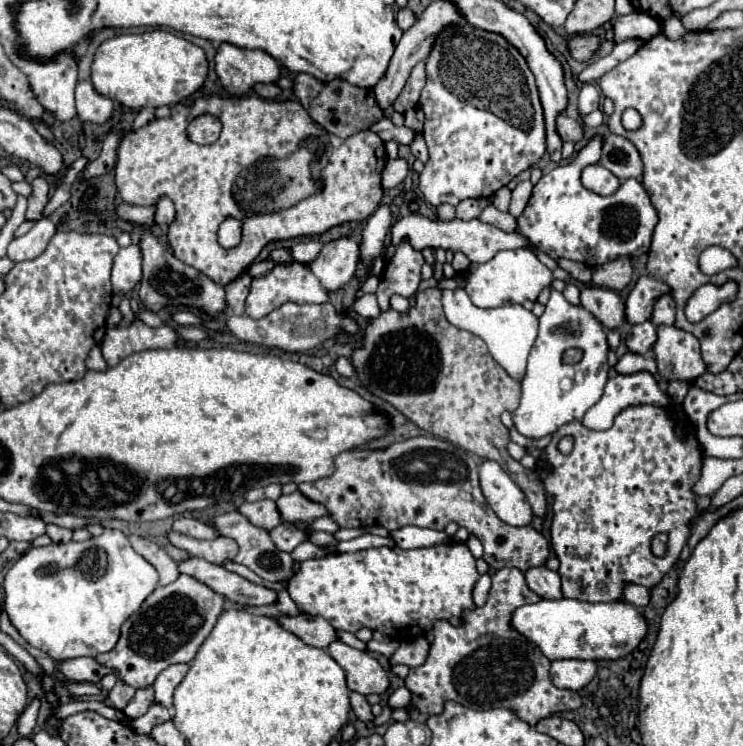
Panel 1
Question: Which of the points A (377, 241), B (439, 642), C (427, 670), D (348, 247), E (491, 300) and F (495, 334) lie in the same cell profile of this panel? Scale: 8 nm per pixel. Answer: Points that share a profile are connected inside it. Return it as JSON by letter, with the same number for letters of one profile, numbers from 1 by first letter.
{"A":1,"B":2,"C":2,"D":3,"E":4,"F":5}

